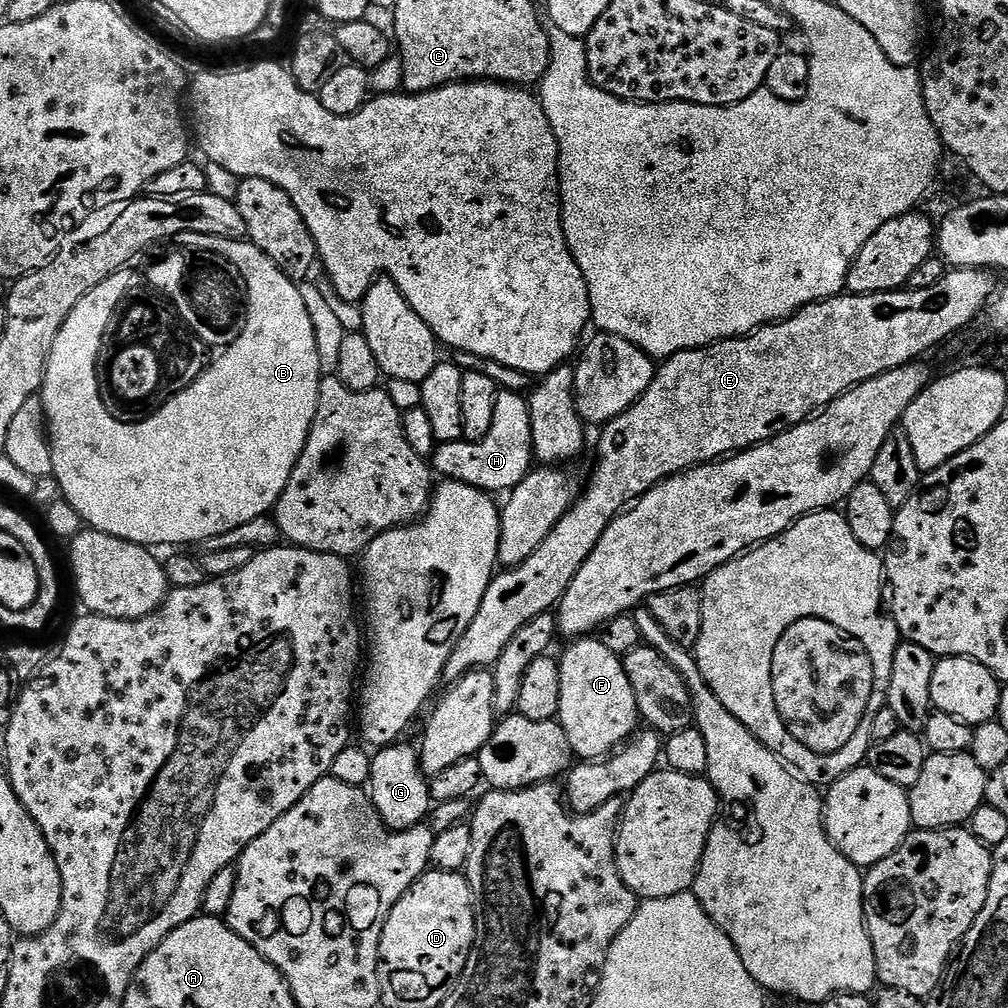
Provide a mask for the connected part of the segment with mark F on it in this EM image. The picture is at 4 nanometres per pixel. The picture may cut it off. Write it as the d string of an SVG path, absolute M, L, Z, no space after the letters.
M576 638L569 644L572 645L565 650L564 657L558 660L562 682L558 722L566 730L566 738L570 738L573 753L581 761L599 760L615 753L637 731L640 711L630 678L626 678L624 661L619 655L607 649L600 638Z

